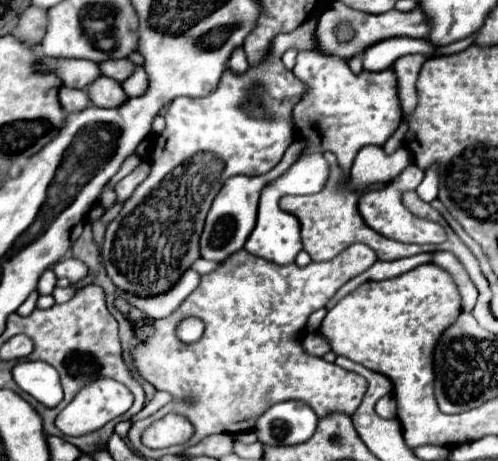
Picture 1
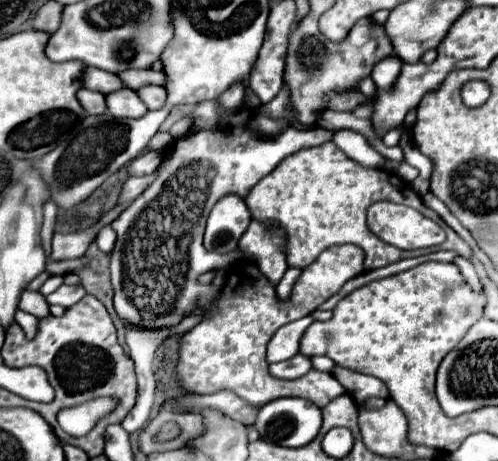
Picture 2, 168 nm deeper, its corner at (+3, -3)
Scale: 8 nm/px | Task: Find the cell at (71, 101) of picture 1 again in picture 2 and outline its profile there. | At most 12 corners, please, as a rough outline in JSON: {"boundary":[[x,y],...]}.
{"boundary":[[88,89],[76,93],[88,115],[106,111],[104,95]]}

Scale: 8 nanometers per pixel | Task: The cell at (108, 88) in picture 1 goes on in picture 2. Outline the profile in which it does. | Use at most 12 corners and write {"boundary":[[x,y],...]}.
{"boundary":[[136,91],[106,95],[112,117],[138,119],[148,111]]}

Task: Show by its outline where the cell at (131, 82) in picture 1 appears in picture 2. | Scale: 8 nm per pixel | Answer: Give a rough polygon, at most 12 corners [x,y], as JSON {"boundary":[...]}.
{"boundary":[[146,85],[136,91],[148,109],[160,109],[166,89]]}

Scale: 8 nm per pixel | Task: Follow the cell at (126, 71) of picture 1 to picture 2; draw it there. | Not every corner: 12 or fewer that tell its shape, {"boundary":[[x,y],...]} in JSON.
{"boundary":[[128,69],[118,73],[128,89],[162,85],[164,73],[152,69]]}

